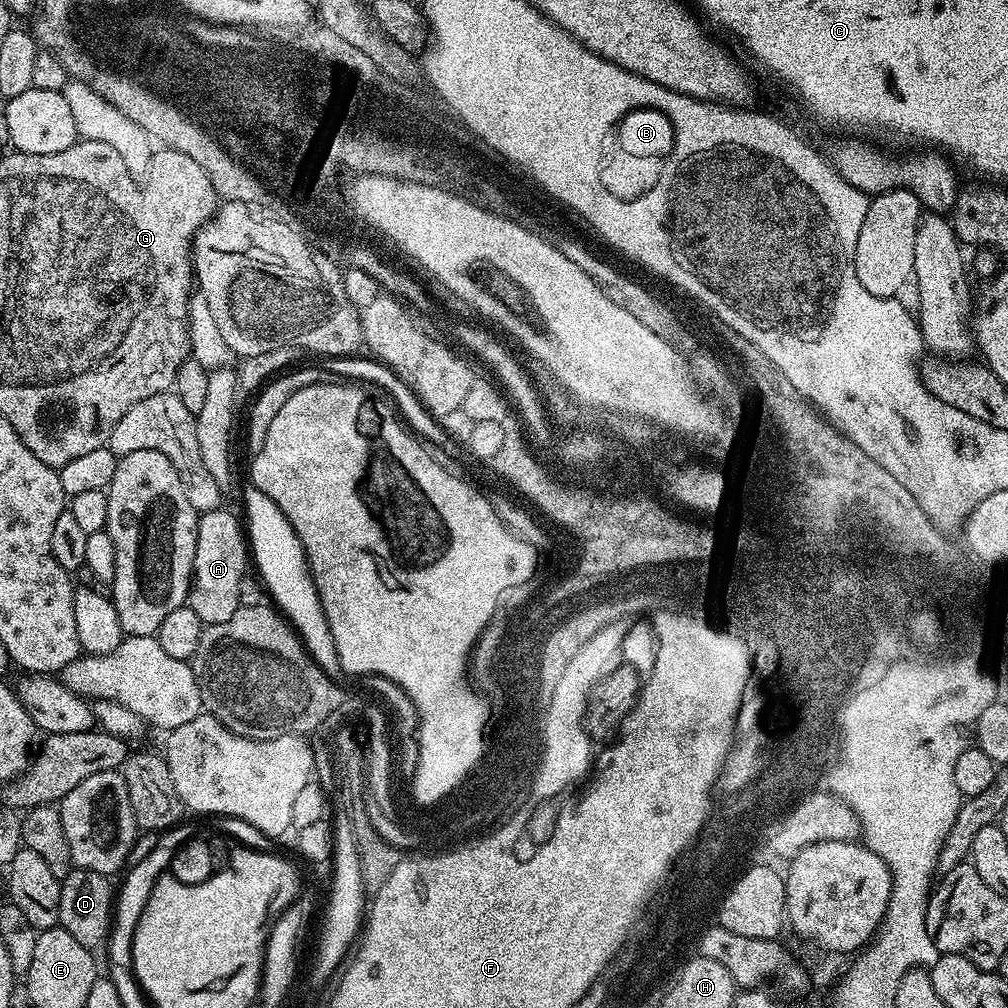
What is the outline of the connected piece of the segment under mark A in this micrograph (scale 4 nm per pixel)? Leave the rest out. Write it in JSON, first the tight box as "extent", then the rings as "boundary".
{"extent":[187,506,250,625],"boundary":[[[221,506],[203,513],[196,522],[196,549],[194,550],[194,566],[192,567],[192,585],[188,587],[187,607],[198,614],[201,625],[221,624],[234,615],[234,610],[240,607],[238,600],[238,586],[245,578],[248,564],[250,568],[250,544],[246,539],[242,520],[232,512],[227,512],[227,507]]]}

